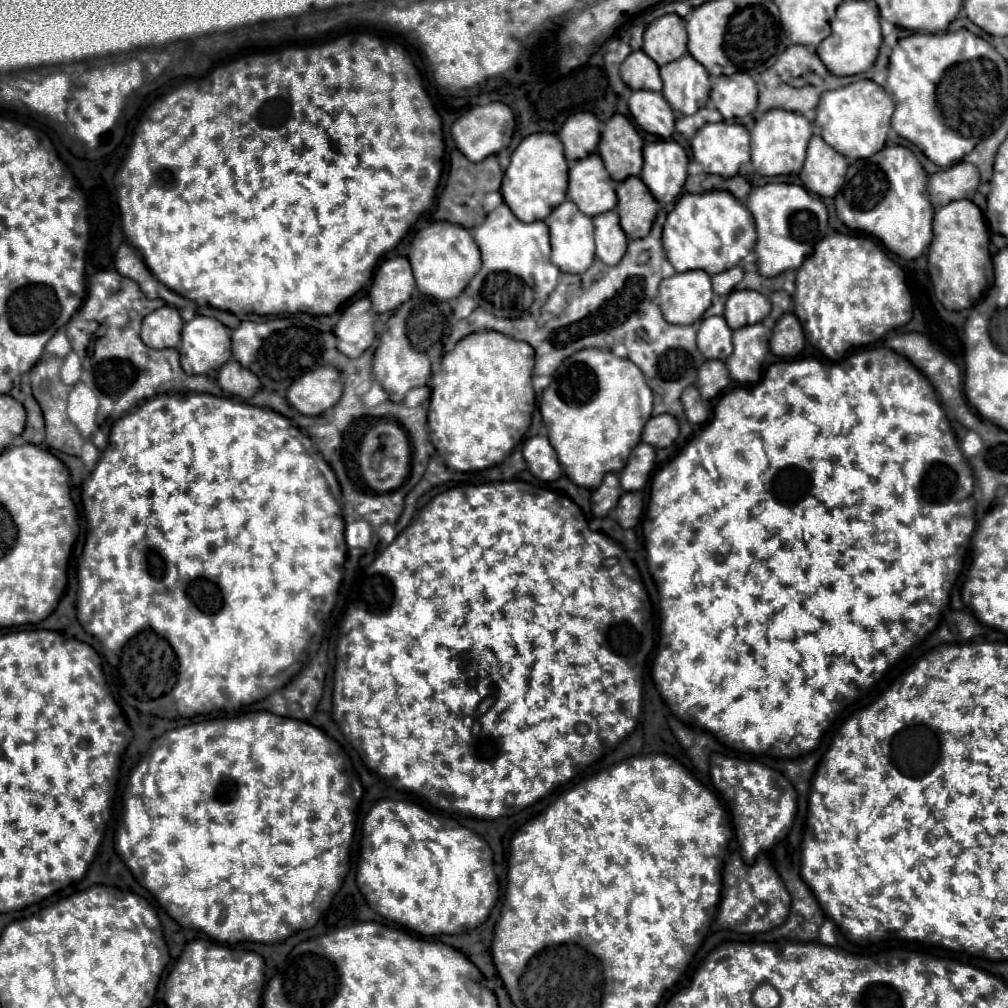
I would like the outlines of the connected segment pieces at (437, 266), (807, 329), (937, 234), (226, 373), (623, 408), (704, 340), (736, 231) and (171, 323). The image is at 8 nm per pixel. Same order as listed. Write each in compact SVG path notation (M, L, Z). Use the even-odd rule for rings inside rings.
M437 220L421 228L411 242L407 258L411 262L419 292L433 296L437 300L457 298L481 266L479 248L471 232L459 224L451 224L445 220Z
M831 232L825 236L825 240L813 248L813 254L809 254L805 264L801 264L797 270L795 286L795 316L801 320L807 340L833 362L849 348L871 344L889 330L895 330L911 320L911 294L905 286L903 270L893 260L889 260L883 248L869 236L853 236L841 232Z
M955 200L935 212L933 242L927 258L935 296L949 310L975 306L991 288L993 268L989 264L989 230L985 226L983 212L971 200Z
M229 360L219 370L217 382L225 392L239 396L243 400L249 400L261 388L261 382L257 380L257 376L253 376L253 372L249 372L247 368L241 368L241 364L237 364L235 360Z
M585 348L565 358L553 376L553 382L541 396L543 424L549 430L549 442L559 454L559 464L571 482L595 490L607 472L623 470L631 450L641 442L641 432L653 410L653 392L645 382L643 372L627 358L615 356L611 350Z
M723 316L703 318L697 330L697 346L705 358L727 360L733 352L731 328L725 324Z
M727 190L681 194L663 226L663 248L677 272L703 270L711 276L725 272L737 266L753 250L756 240L751 212Z
M161 306L143 318L141 340L149 348L175 348L181 340L183 318L171 306Z

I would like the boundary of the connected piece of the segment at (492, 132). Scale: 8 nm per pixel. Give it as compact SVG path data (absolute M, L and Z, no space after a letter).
M491 102L485 106L475 106L467 110L459 120L455 120L451 126L451 136L461 154L465 154L471 162L481 162L483 158L497 154L501 148L509 146L513 128L515 128L515 118L511 108L505 106L503 102Z

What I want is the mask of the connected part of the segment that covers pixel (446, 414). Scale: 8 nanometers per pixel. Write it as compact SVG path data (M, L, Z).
M495 330L469 334L443 356L439 370L431 376L431 404L427 420L429 438L449 468L457 472L473 472L497 466L521 442L535 410L535 392L531 386L533 358L535 352L527 342L509 338Z

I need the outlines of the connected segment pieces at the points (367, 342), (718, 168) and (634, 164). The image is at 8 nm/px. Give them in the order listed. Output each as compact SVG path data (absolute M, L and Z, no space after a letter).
M359 298L349 304L333 332L337 336L337 350L349 358L359 358L375 340L369 298Z
M717 122L717 124L705 124L695 134L695 138L691 140L691 152L693 152L693 158L703 164L705 172L719 174L723 178L731 178L739 172L741 164L749 162L749 152L751 152L749 144L751 140L749 140L749 132L745 130L745 126Z
M615 114L605 122L597 152L615 182L623 182L629 176L639 176L643 166L641 148L641 136L623 114Z

